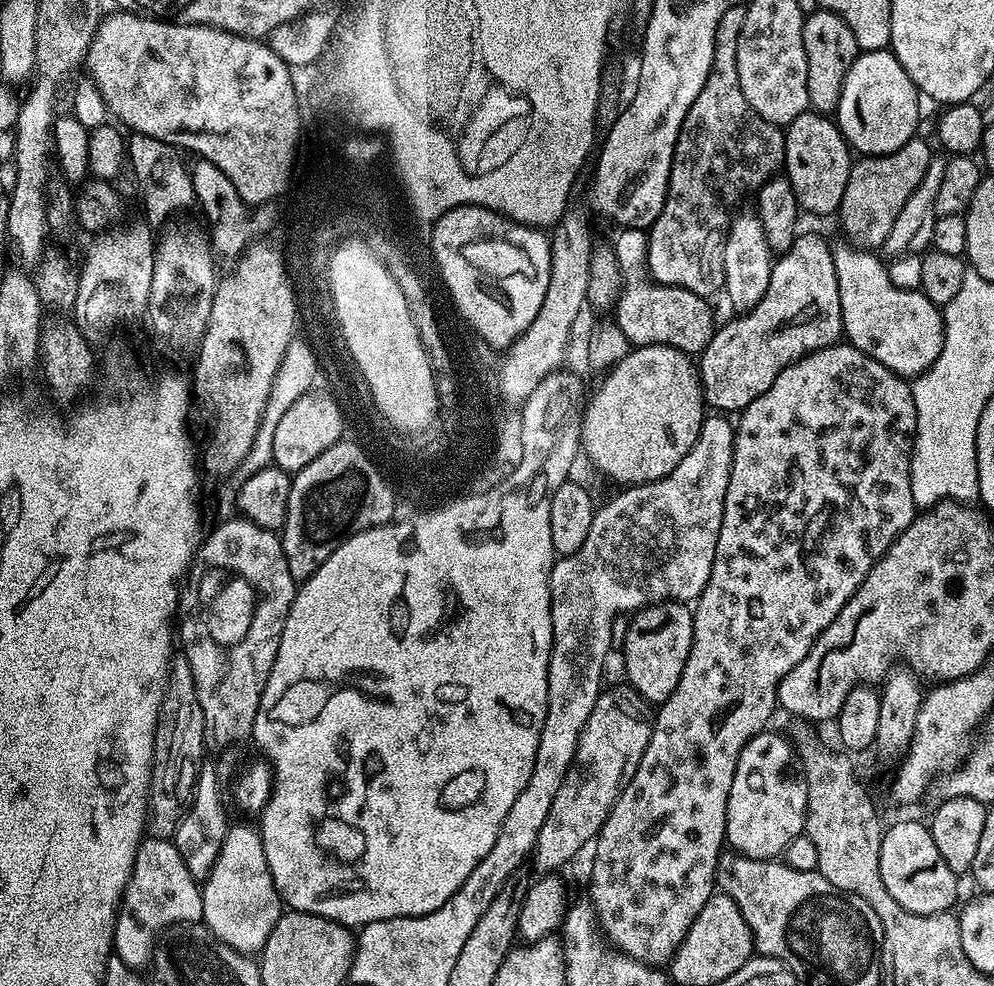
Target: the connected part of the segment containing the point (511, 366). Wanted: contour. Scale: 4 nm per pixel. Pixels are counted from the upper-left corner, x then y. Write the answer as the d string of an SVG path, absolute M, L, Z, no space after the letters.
M565 211L560 223L555 225L554 232L550 238L552 245L552 274L550 276L550 286L546 290L546 298L542 302L542 306L538 310L538 314L534 318L534 322L530 322L530 326L526 326L526 330L521 334L515 342L515 348L509 352L503 353L504 363L502 367L505 375L505 387L507 389L507 397L512 402L528 401L530 396L538 390L538 386L552 372L557 371L561 367L560 364L564 360L564 351L568 348L568 343L572 340L572 331L576 328L576 319L580 316L580 311L586 308L588 298L588 271L590 270L590 262L594 245L592 245L592 232L588 229L588 224L584 221L584 216L580 212Z

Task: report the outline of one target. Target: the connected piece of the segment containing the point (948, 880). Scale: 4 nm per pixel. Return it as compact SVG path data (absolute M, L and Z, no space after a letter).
M900 820L884 828L880 847L880 869L882 882L890 890L890 898L906 910L923 916L935 916L949 911L956 900L957 873L946 866L938 846L934 846L931 827L916 820Z

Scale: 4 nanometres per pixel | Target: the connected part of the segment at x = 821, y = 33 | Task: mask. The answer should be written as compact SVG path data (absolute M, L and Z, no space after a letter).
M817 10L807 13L802 26L802 42L806 52L806 90L809 91L809 105L821 114L835 113L842 86L850 66L861 50L858 42L854 42L854 33L838 14Z

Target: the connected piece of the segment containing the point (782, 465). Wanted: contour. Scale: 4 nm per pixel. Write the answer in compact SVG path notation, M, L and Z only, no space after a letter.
M837 342L828 348L819 348L809 356L786 366L786 370L782 370L782 374L774 378L774 386L754 398L754 402L750 402L750 406L739 413L738 419L734 424L736 438L732 469L730 482L726 486L722 530L718 530L718 546L714 550L714 566L702 594L694 601L692 649L686 658L686 666L682 666L682 678L678 686L674 686L674 694L670 694L670 698L659 705L657 712L660 713L657 716L655 713L650 742L638 762L638 770L634 770L634 778L630 778L620 791L620 797L614 802L606 822L600 828L599 836L594 841L596 853L592 856L590 902L598 917L599 927L625 956L633 956L649 966L664 966L671 961L672 955L686 938L690 926L694 926L694 918L702 914L702 906L706 906L706 902L714 894L716 862L726 842L724 831L730 782L734 782L734 770L746 742L765 731L769 727L768 719L771 718L772 711L777 711L776 691L780 680L786 678L786 674L790 674L790 670L794 670L794 666L798 666L802 658L806 658L822 630L826 630L826 626L834 622L838 610L842 610L854 590L858 590L876 561L918 515L910 486L912 442L916 438L916 407L911 383L854 345Z

